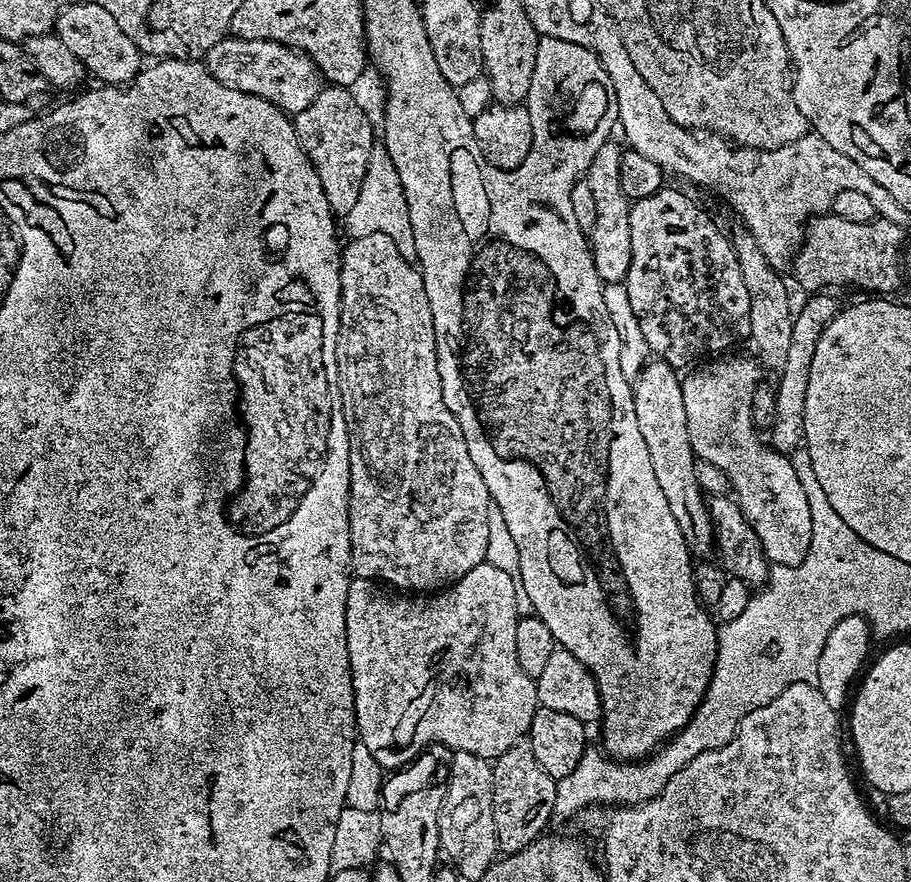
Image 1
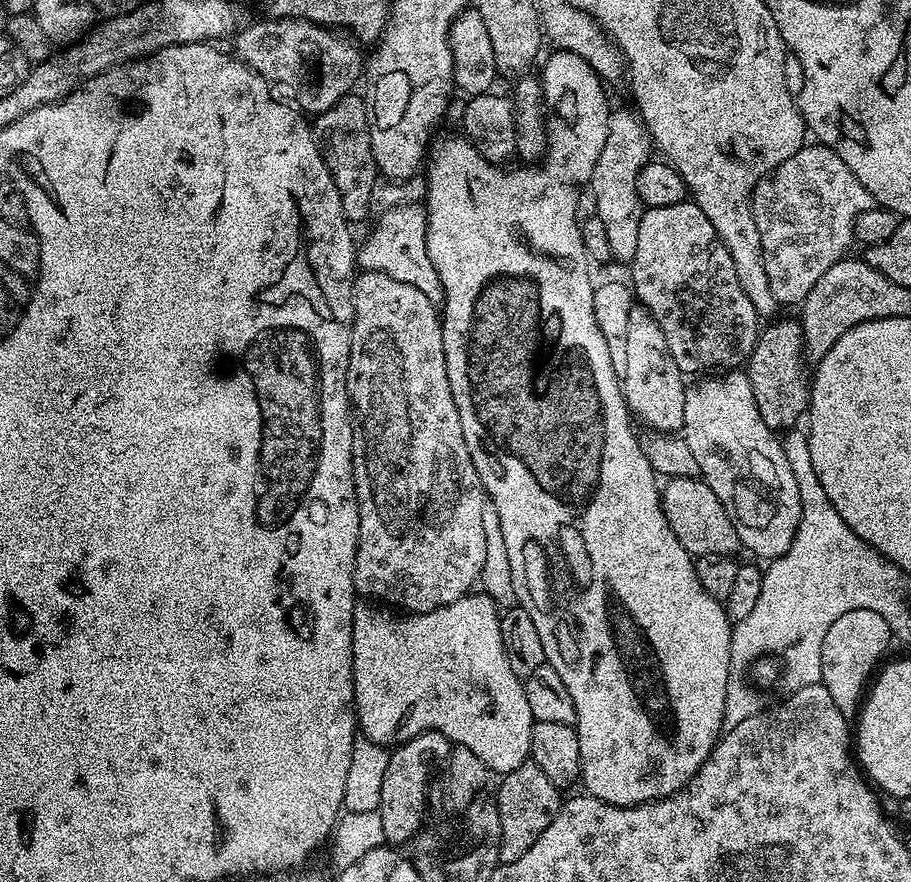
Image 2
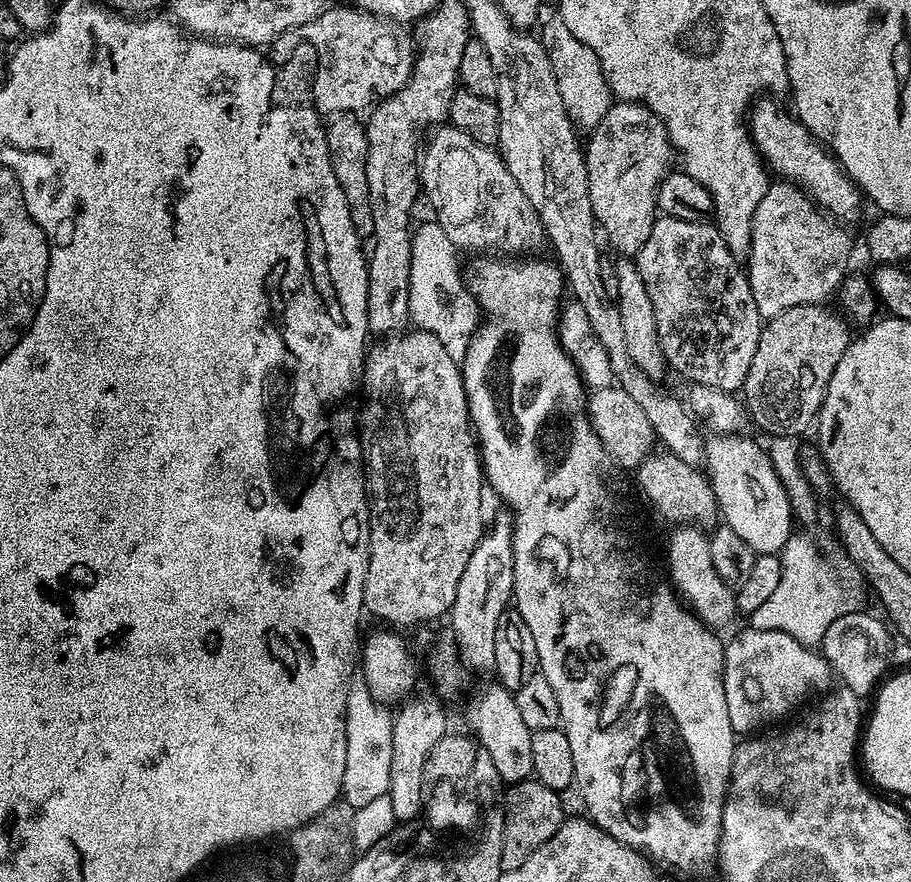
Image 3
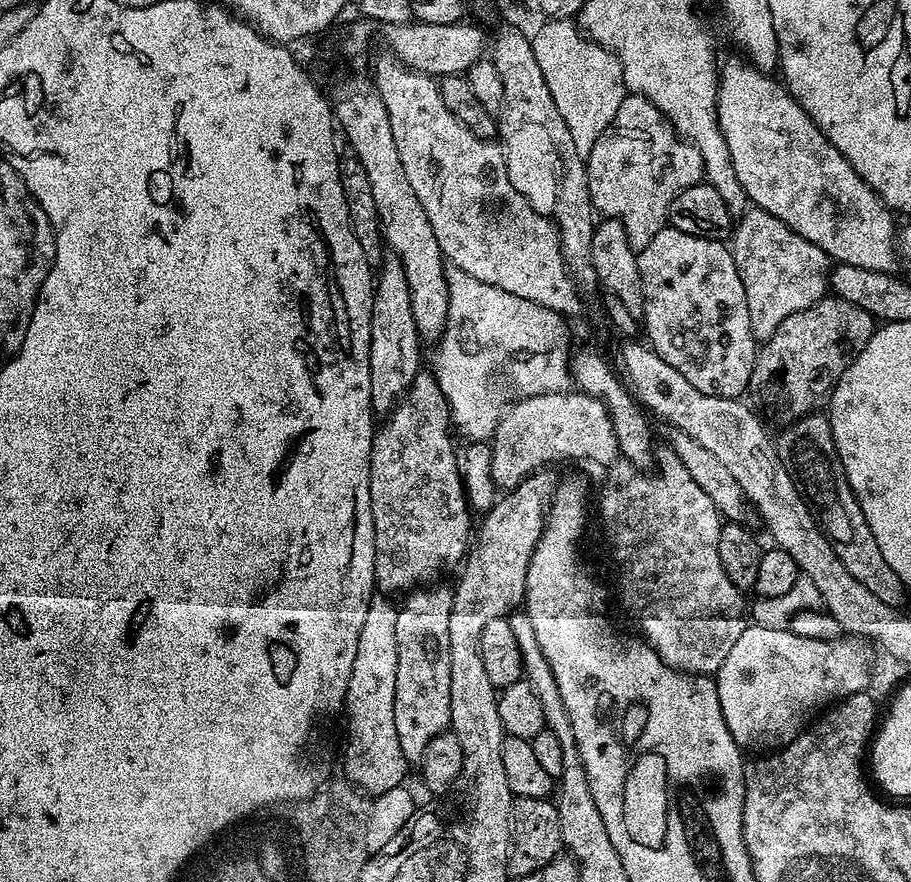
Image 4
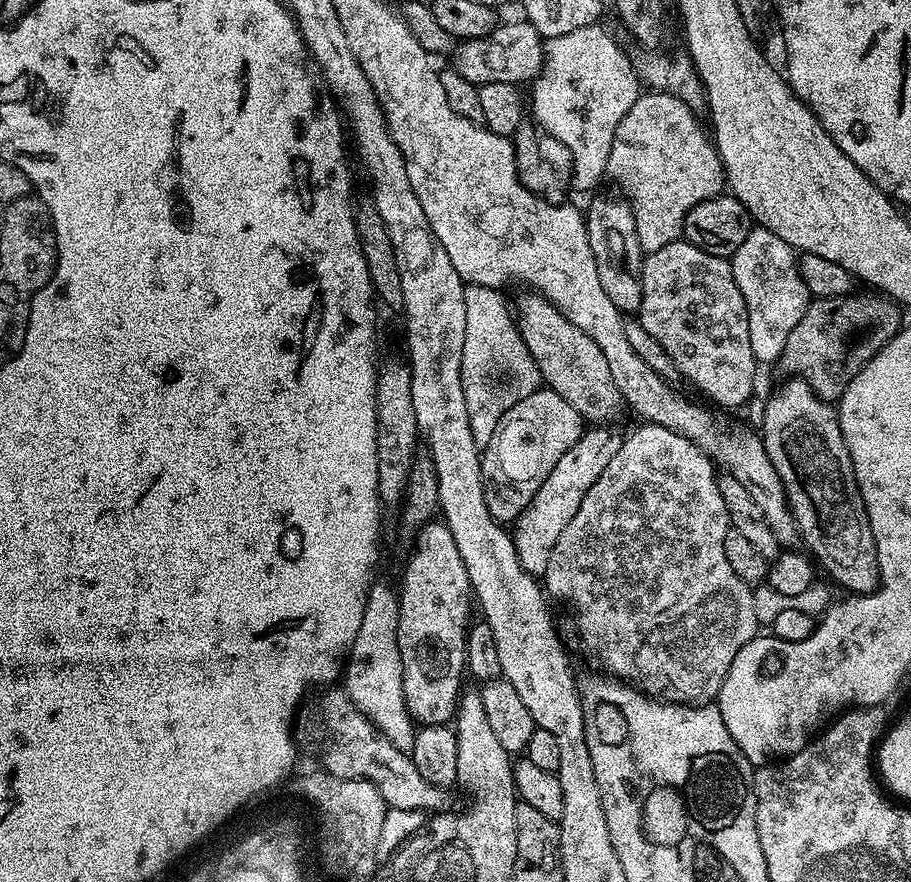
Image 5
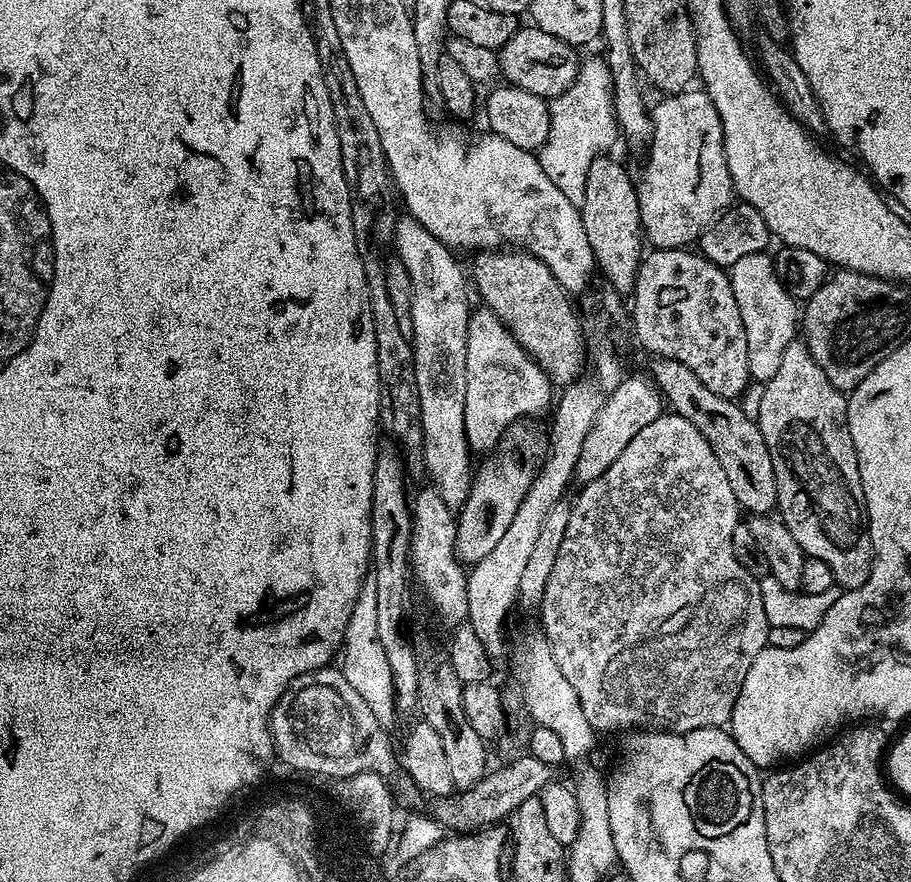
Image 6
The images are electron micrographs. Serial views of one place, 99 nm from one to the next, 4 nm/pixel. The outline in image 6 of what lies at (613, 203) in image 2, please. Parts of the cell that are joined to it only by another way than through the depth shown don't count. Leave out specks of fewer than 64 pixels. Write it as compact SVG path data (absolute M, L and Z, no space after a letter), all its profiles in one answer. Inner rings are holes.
M685 90L665 95L650 108L652 130L648 148L648 161L644 164L644 177L639 177L640 227L647 243L653 249L688 248L699 241L702 233L712 224L721 212L734 203L734 189L730 170L726 166L724 135L718 110L710 102L708 93L703 90Z

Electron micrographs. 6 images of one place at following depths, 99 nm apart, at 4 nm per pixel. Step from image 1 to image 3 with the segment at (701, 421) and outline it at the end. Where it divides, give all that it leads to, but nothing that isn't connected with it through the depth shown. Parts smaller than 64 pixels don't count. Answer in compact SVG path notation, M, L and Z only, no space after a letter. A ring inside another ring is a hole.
M716 434L704 441L704 464L706 465L706 477L711 482L712 489L716 495L716 504L723 523L746 546L750 546L757 554L779 554L784 549L788 537L793 535L794 517L792 514L792 502L789 500L774 466L770 462L767 451L760 448L752 440L747 440L744 434Z

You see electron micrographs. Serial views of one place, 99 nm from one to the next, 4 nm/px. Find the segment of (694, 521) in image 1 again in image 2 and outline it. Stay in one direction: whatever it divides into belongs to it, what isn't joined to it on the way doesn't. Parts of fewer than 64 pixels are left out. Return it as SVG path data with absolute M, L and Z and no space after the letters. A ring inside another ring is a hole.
M633 306L630 310L622 344L624 344L622 391L624 401L628 403L629 413L635 419L637 416L653 433L679 433L684 427L686 376L681 372L678 362L674 362L666 346L666 338L662 338L662 330L647 308Z

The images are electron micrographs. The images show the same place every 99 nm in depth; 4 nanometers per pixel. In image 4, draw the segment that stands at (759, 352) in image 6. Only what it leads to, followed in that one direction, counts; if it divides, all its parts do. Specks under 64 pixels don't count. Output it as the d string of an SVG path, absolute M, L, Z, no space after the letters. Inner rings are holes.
M752 206L739 217L730 247L738 278L742 278L746 290L746 306L750 306L750 322L757 341L769 340L790 314L814 306L829 291L830 257L766 210Z

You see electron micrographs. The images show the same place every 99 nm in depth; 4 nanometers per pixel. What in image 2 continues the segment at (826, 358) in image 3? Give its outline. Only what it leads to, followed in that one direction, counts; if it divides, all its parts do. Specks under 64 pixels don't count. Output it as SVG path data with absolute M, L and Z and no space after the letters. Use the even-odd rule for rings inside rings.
M776 318L771 321L772 324L768 329L759 333L754 350L749 354L746 361L746 371L750 378L750 386L754 390L754 402L758 402L758 414L762 414L762 418L773 430L779 429L779 424L783 420L796 420L805 415L808 410L808 398L810 395L810 380L804 376L805 365L802 363L804 355L804 335L800 329L799 319L780 320Z

